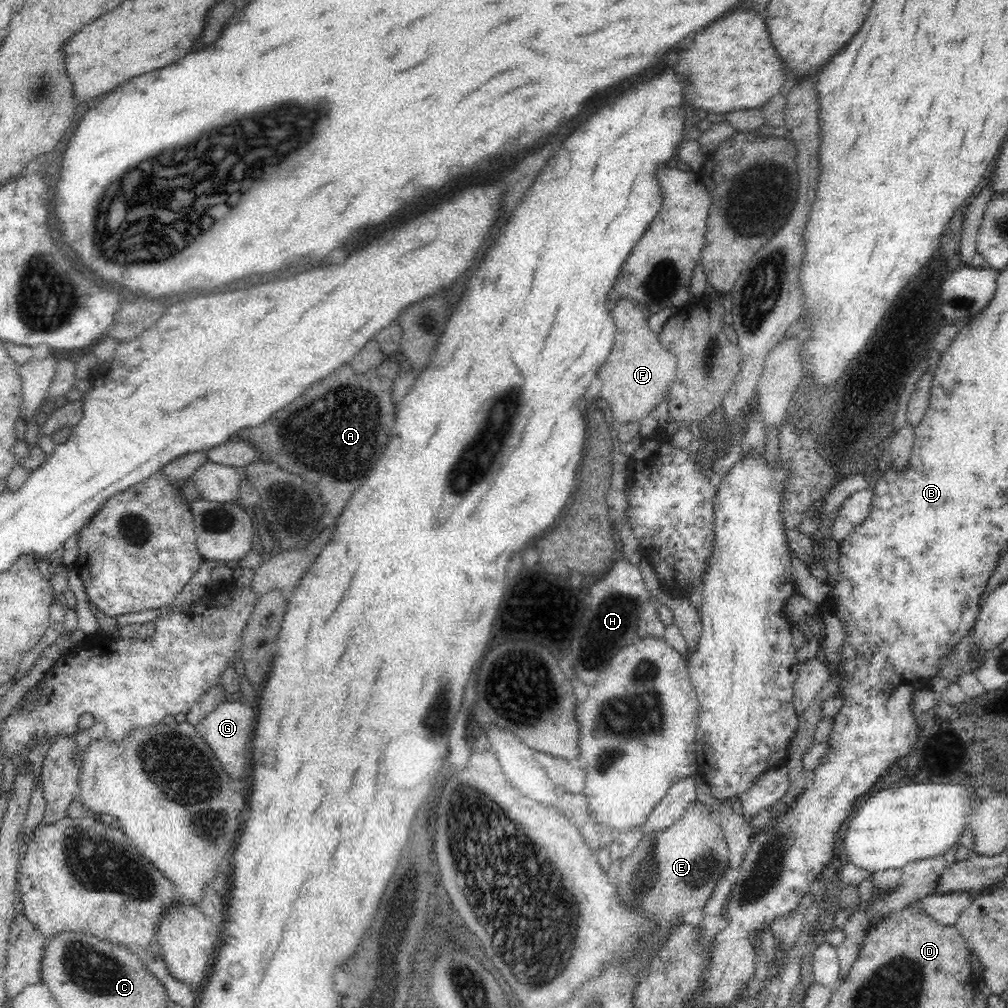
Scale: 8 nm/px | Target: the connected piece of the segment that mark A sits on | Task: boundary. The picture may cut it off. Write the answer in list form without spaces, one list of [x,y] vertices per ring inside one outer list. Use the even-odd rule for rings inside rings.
[[[387,358],[383,366],[363,375],[358,375],[348,364],[310,385],[290,406],[274,413],[258,428],[248,429],[251,437],[246,443],[256,448],[258,457],[280,467],[283,471],[316,484],[316,488],[320,490],[324,498],[324,516],[321,516],[320,522],[317,522],[316,534],[327,526],[336,524],[337,518],[343,513],[353,492],[366,480],[368,473],[374,468],[374,463],[382,456],[384,446],[388,444],[388,432],[394,426],[394,414],[396,414],[390,392],[399,370],[398,364],[392,359]]]

